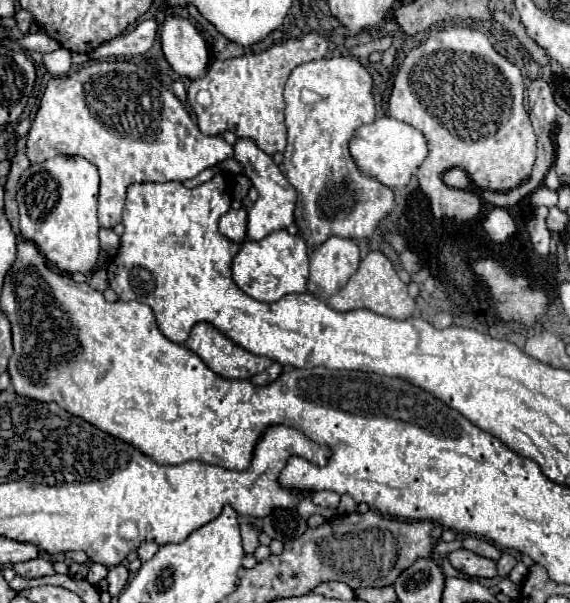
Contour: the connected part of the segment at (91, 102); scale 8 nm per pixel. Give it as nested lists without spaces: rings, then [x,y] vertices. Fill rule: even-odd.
[[[105,61],[75,67],[67,75],[53,77],[41,97],[41,107],[27,133],[27,157],[31,163],[45,161],[57,153],[81,155],[93,161],[101,175],[101,195],[99,195],[99,225],[113,229],[121,223],[121,211],[125,203],[127,185],[133,181],[187,181],[197,177],[203,169],[209,169],[229,157],[233,157],[233,147],[221,137],[207,137],[199,131],[197,123],[191,119],[181,101],[147,69],[133,63]]]

